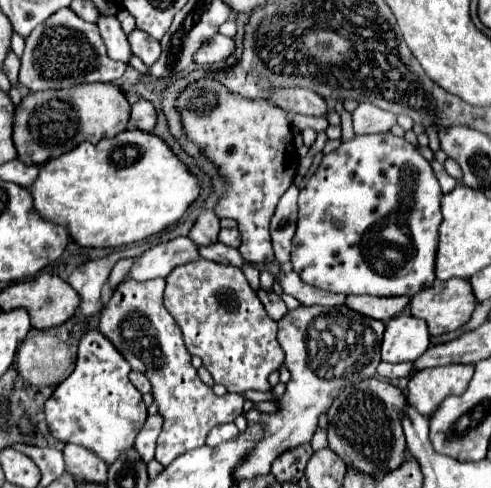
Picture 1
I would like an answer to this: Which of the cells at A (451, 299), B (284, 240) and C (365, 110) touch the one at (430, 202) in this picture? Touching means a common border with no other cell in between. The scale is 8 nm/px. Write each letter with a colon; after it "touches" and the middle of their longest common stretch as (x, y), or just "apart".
A: touches (424, 289)
B: touches (295, 226)
C: touches (372, 133)

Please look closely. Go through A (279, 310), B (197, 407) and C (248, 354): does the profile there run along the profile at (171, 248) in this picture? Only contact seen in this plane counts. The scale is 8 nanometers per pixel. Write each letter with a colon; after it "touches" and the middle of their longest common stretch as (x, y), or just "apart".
A: apart
B: touches (145, 280)
C: touches (180, 265)

